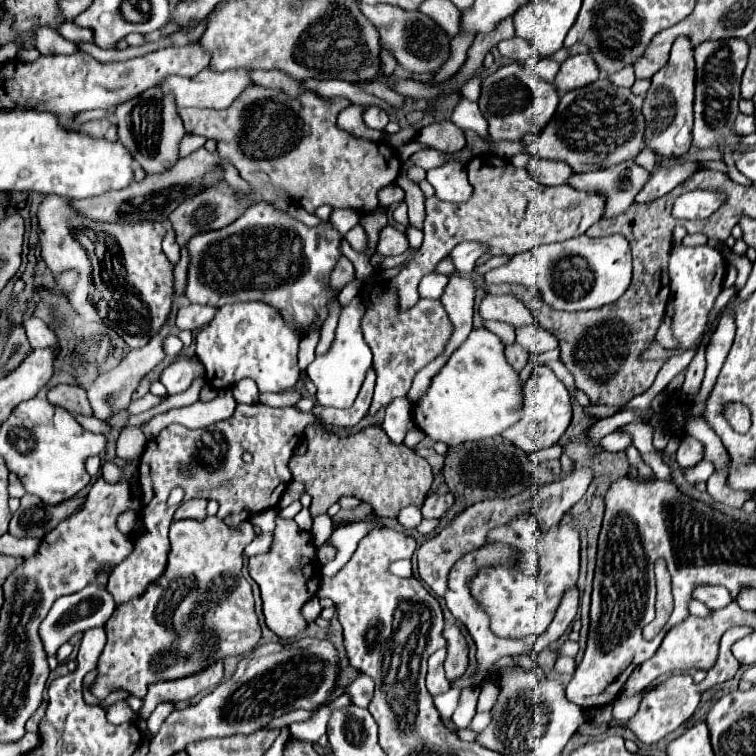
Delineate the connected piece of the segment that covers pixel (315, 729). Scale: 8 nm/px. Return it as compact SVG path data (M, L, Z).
M341 694L339 698L331 700L331 702L325 702L321 704L313 716L305 722L293 722L289 726L289 732L291 732L291 738L301 738L301 740L307 740L307 742L317 742L325 732L327 732L327 724L329 724L329 716L333 710L339 710L343 706L351 706L351 696L349 694Z

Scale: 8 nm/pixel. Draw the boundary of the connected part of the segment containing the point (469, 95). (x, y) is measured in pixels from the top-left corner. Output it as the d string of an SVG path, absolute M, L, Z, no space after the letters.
M471 80L461 88L461 96L471 100L471 102L477 102L479 94L481 94L481 82L479 80Z

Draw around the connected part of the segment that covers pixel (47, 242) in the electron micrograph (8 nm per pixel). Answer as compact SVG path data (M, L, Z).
M45 196L37 210L39 218L39 248L41 258L57 278L61 270L73 268L81 270L81 282L73 288L67 296L69 304L79 312L81 318L91 322L105 322L121 334L121 338L131 348L143 348L167 322L173 304L173 266L161 250L161 240L167 234L161 222L135 222L135 224L121 224L121 222L99 222L79 214L69 198L63 196Z

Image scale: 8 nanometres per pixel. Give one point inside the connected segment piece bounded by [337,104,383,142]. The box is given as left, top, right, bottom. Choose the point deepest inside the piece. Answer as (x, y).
(349, 119)

